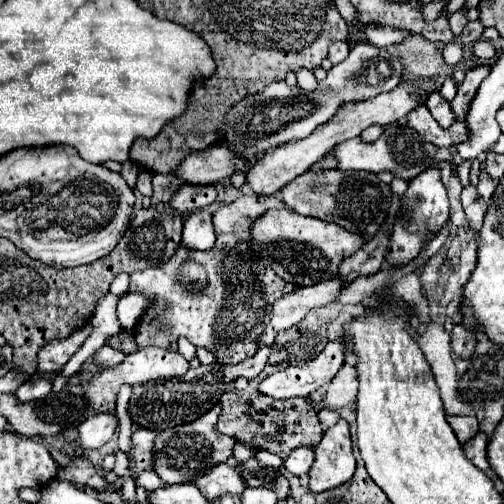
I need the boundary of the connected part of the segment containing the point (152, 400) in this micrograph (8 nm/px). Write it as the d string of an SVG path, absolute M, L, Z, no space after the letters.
M269 348L259 350L255 356L243 360L241 364L199 364L197 368L189 368L187 374L183 378L171 378L171 380L155 380L155 382L145 382L139 384L129 400L129 416L133 420L133 424L141 426L141 428L149 428L149 430L163 430L163 428L171 428L175 424L187 424L199 416L203 416L203 412L209 412L219 396L223 392L229 390L231 382L239 376L245 378L255 378L257 374L261 374L265 362L269 358Z

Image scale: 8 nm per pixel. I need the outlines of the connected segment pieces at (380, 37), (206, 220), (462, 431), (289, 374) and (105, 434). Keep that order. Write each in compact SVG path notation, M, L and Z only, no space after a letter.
M365 26L363 34L369 44L373 46L387 46L401 42L405 36L409 36L407 30L395 30L395 28L379 28L379 26Z
M195 210L185 218L181 244L189 250L209 250L215 246L215 232L209 210Z
M447 416L447 422L451 424L457 440L465 444L479 432L479 420L475 416Z
M329 342L323 352L299 366L287 366L271 376L267 376L257 390L273 398L307 398L317 388L327 384L343 366L345 346L341 342Z
M97 414L93 418L87 418L77 426L77 448L87 450L87 448L101 448L109 438L113 436L117 426L117 420L109 414Z

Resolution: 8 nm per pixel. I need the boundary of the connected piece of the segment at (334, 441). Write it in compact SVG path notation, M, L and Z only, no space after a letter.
M339 418L339 422L323 434L323 440L315 448L315 460L309 470L309 490L311 492L325 492L331 488L337 488L339 484L345 484L351 480L355 472L355 458L353 458L353 446L351 446L351 436L349 436L349 424Z

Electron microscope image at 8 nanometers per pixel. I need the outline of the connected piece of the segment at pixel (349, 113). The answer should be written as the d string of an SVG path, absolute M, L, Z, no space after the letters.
M403 82L395 90L379 94L379 96L375 96L375 98L371 98L367 102L343 104L343 108L339 108L339 112L327 124L321 124L307 138L295 140L291 144L281 144L279 148L273 148L271 152L259 156L255 160L255 164L251 164L251 168L247 170L247 184L251 186L251 190L255 194L275 194L285 184L289 184L295 176L307 172L315 162L319 162L341 140L349 140L353 136L359 136L371 124L387 126L387 124L393 124L393 122L405 118L407 112L411 108L415 108L415 102L425 102L425 96L429 92L433 92L435 88L437 88L435 82Z

